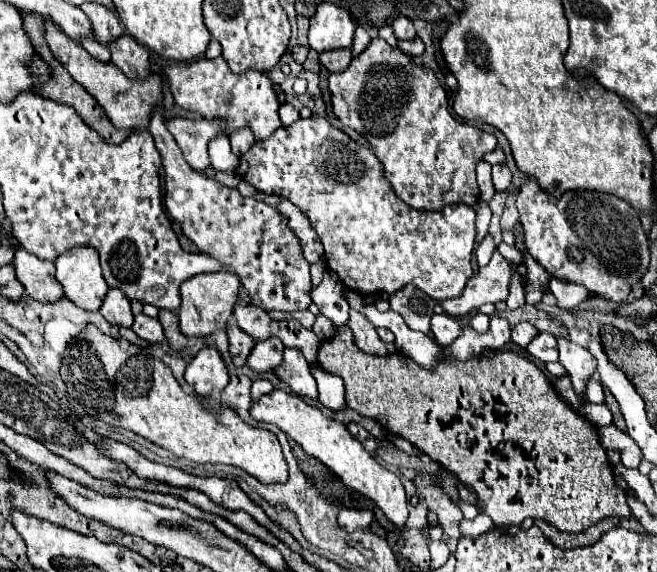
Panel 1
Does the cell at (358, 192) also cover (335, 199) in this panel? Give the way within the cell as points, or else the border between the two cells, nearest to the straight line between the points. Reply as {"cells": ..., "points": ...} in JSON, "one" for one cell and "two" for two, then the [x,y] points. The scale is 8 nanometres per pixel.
{"cells":"one","points":[[347,199]]}

